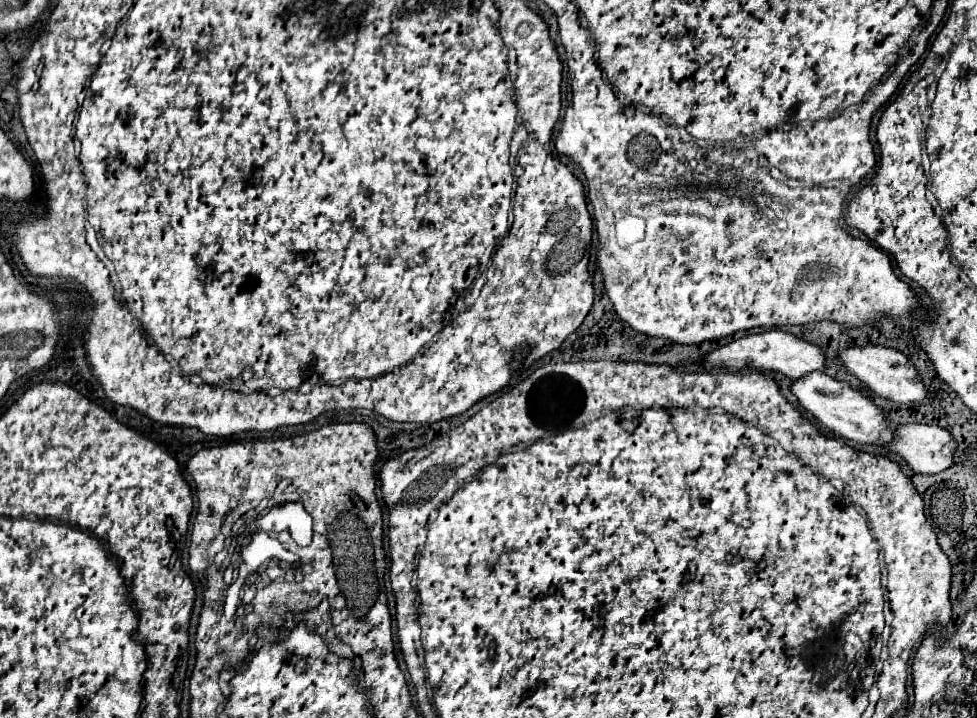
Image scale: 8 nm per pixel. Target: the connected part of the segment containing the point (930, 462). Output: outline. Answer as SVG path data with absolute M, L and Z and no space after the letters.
M903 424L895 428L899 438L883 446L903 456L915 472L939 474L953 466L957 442L949 430L935 424Z

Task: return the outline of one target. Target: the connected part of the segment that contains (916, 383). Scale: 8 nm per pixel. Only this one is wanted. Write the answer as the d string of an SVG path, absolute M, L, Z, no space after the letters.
M865 346L865 348L841 350L839 356L851 374L855 374L871 392L883 396L885 400L895 400L899 404L931 402L929 388L921 382L921 376L917 374L915 366L903 352L887 346Z

